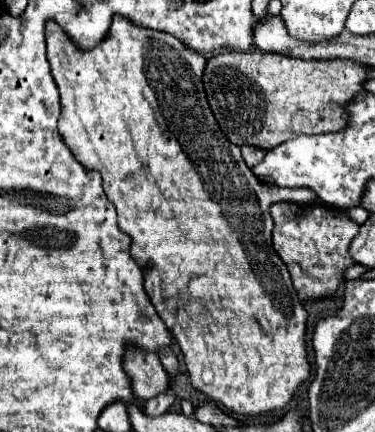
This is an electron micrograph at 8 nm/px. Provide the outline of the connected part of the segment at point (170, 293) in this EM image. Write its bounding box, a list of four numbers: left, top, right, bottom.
[46,16,316,416]

